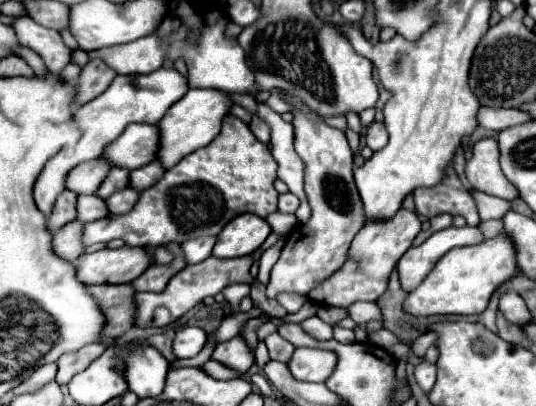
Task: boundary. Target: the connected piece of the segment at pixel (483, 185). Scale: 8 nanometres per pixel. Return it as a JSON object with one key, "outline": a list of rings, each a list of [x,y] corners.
{"outline":[[[495,138],[479,140],[473,146],[473,158],[465,166],[465,174],[479,192],[505,200],[519,198],[519,190],[507,180],[499,166],[499,144]]]}

